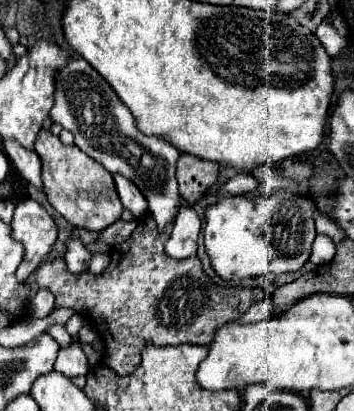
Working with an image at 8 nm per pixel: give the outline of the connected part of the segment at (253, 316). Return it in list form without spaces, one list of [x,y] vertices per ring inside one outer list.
[[[260,301],[260,303],[254,303],[244,315],[240,315],[238,319],[232,319],[230,323],[238,323],[238,325],[246,325],[246,323],[258,323],[262,319],[268,319],[274,315],[274,309],[268,301]]]

